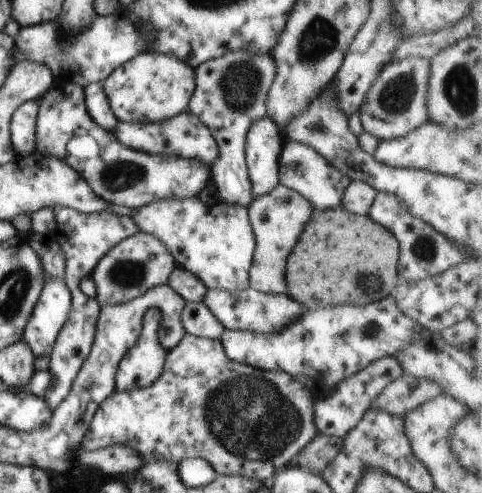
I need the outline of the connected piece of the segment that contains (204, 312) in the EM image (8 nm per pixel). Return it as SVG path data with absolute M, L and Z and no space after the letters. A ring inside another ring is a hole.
M187 302L182 312L186 333L209 340L221 340L224 324L201 302Z

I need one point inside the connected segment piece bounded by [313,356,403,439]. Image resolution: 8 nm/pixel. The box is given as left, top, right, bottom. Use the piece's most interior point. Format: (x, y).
(336, 416)

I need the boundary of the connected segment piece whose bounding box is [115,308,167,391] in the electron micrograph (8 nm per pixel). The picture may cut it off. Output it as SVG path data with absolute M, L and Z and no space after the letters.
M150 308L144 315L142 332L131 350L119 363L115 377L116 391L130 391L153 384L162 373L167 351L158 342L162 314Z

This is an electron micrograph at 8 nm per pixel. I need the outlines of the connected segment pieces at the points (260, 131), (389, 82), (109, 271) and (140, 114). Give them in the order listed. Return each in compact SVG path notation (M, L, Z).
M268 117L250 124L244 152L254 199L268 194L280 183L279 157L284 143L282 131Z
M404 58L392 61L382 68L370 86L366 100L359 110L364 132L378 140L404 138L429 120L427 93L430 80L430 61L426 58Z
M134 234L116 244L100 258L91 275L96 284L95 299L101 306L128 303L156 286L169 283L170 274L177 266L164 242L158 240L154 234Z
M152 49L122 64L102 84L116 119L142 124L163 122L189 111L190 98L196 88L195 79L194 68L186 62Z

